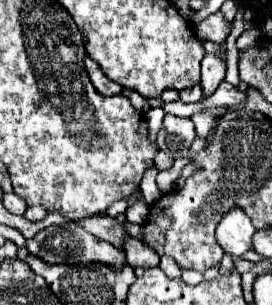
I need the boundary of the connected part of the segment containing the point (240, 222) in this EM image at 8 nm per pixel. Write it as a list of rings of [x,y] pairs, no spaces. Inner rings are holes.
[[[234,208],[216,226],[216,240],[224,248],[224,252],[232,256],[244,256],[248,250],[252,250],[252,238],[256,234],[256,228],[252,226],[250,218]]]

